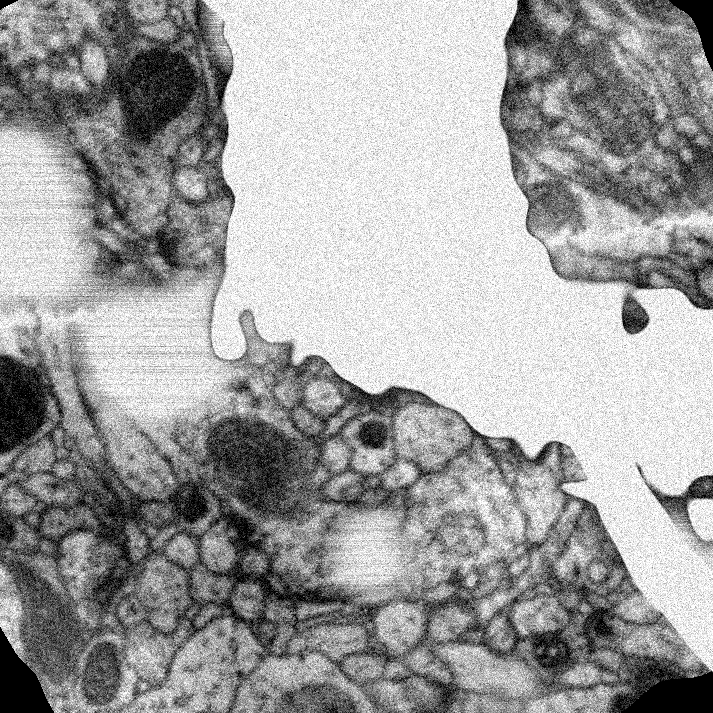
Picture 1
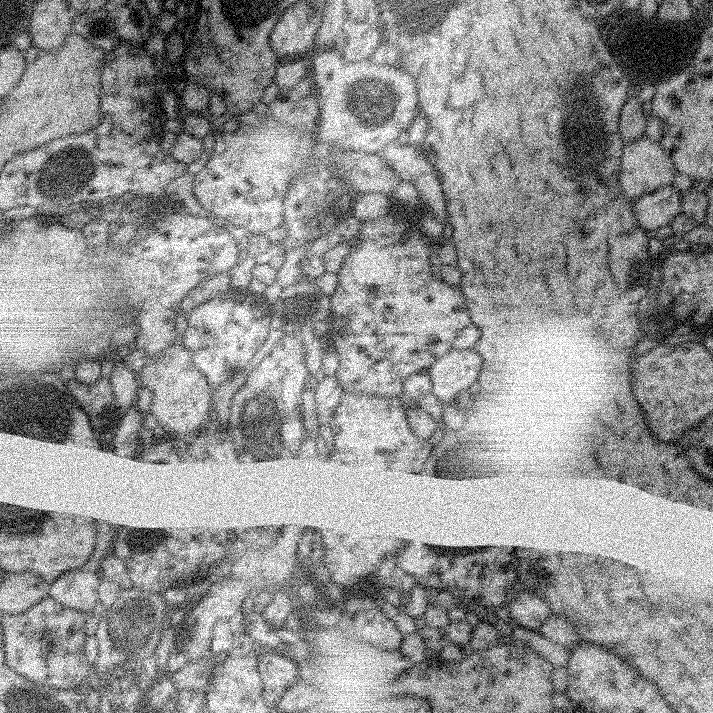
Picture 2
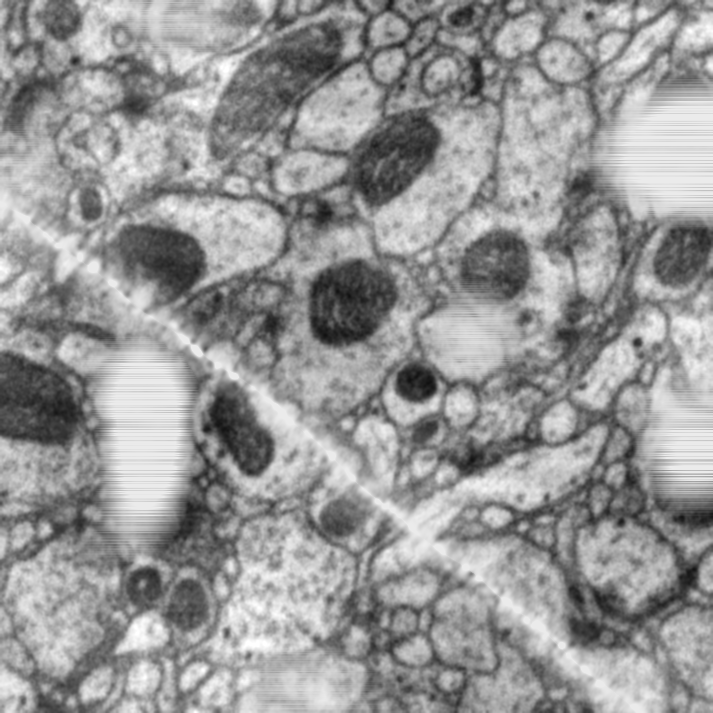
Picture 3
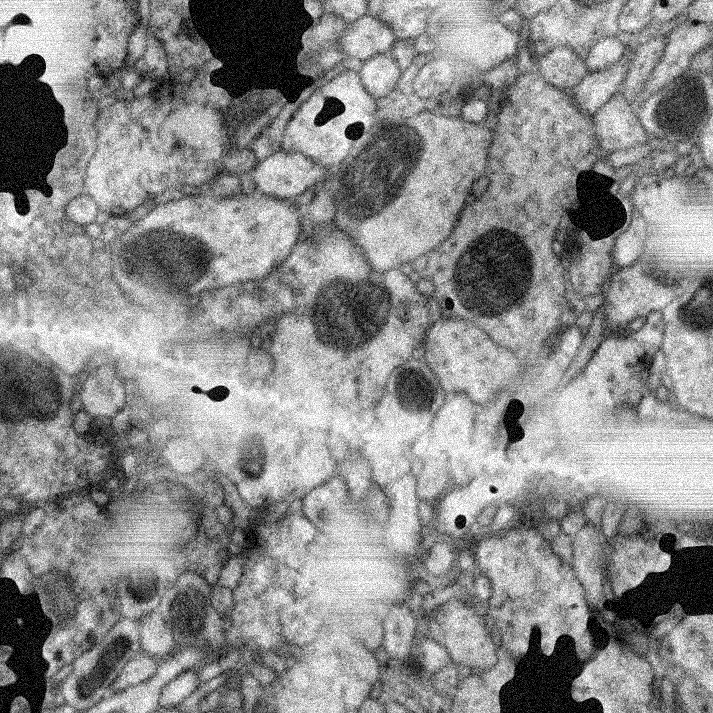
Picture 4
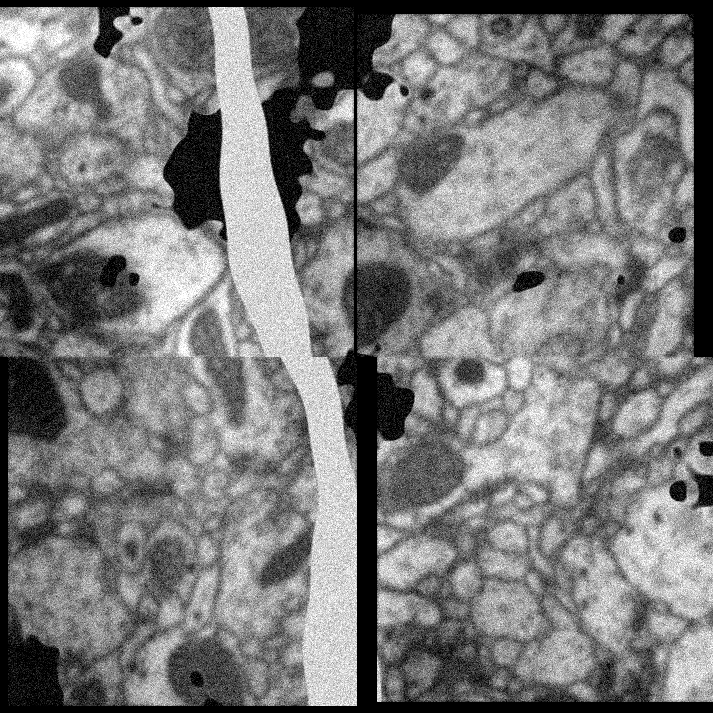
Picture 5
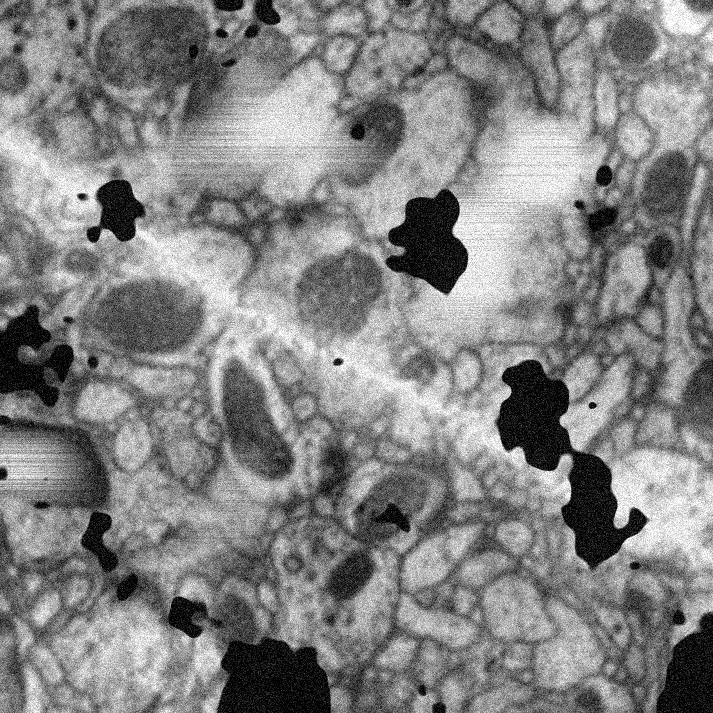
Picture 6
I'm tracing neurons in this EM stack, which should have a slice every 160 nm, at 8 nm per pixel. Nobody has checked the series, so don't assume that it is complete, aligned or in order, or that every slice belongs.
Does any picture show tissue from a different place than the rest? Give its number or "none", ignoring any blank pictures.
2

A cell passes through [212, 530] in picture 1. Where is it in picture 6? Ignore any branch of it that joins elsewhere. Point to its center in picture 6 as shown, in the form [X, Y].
[516, 538]

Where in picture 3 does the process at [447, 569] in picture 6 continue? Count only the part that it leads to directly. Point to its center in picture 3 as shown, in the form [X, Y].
[530, 480]

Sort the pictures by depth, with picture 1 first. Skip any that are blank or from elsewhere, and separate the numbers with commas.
1, 5, 6, 3, 4

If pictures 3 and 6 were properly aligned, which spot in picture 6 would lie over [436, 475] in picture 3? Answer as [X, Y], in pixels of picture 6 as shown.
[477, 467]

